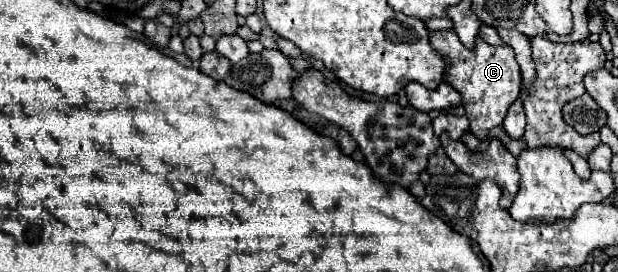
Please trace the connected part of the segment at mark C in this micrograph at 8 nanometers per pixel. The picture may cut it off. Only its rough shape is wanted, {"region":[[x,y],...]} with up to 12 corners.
{"region":[[455,31],[429,43],[449,61],[445,81],[463,97],[469,129],[485,139],[521,93],[511,47]]}

